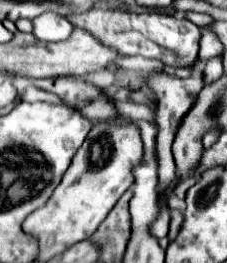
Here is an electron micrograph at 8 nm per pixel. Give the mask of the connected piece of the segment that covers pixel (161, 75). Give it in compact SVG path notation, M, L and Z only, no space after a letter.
M155 71L151 73L147 79L149 89L155 93L159 107L157 107L157 125L159 125L159 133L157 133L157 147L155 147L155 155L157 155L157 165L159 165L159 191L167 189L167 185L171 185L171 181L175 181L175 161L171 155L171 143L175 139L177 127L179 127L179 119L185 117L185 113L193 107L199 91L203 89L203 75L201 73L193 73L189 77L177 77L171 75L167 71Z

